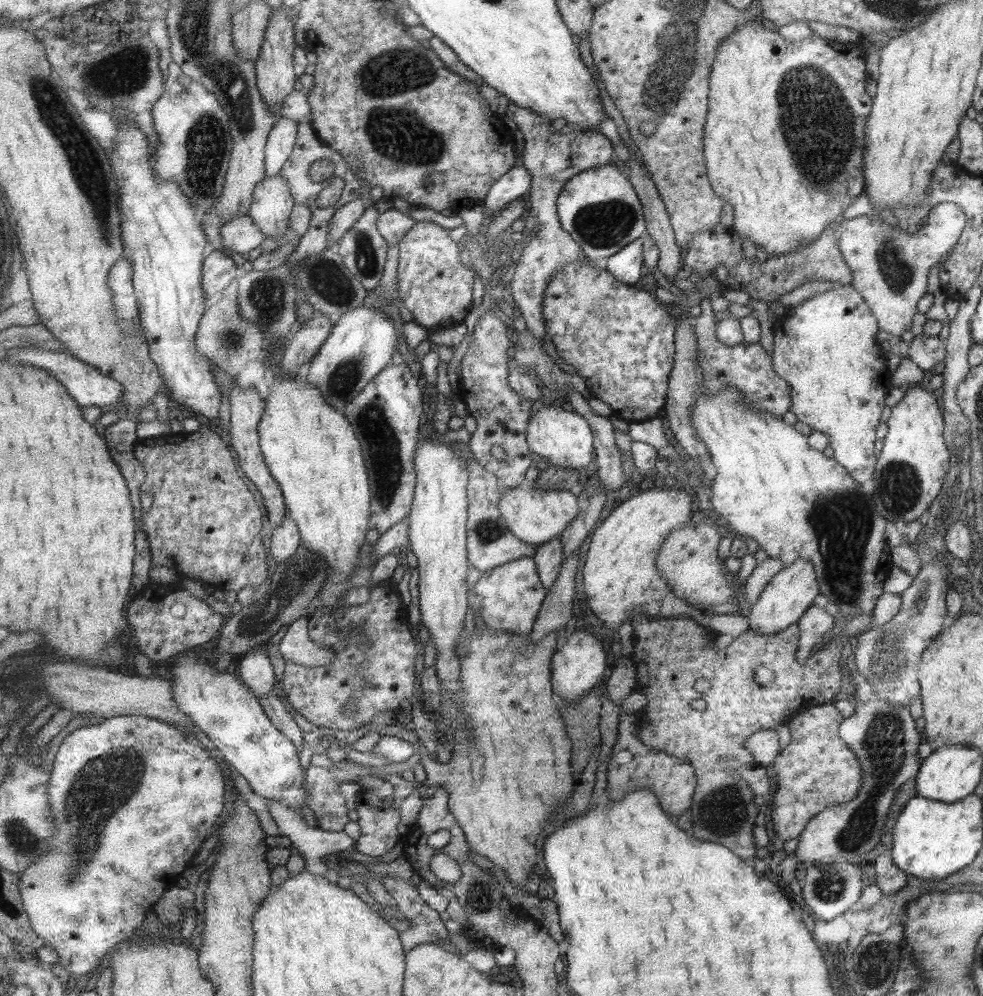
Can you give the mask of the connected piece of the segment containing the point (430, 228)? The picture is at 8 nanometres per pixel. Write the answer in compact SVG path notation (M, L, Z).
M429 220L415 221L398 246L397 292L402 305L411 312L413 322L429 333L463 322L471 308L473 272L459 264L457 244L447 232Z

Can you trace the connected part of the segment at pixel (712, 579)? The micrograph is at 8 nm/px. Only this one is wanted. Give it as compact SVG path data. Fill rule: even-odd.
M690 519L683 526L675 526L657 550L656 568L659 569L661 578L677 598L687 601L693 608L725 604L737 590L738 584L733 582L725 584L725 574L717 558L717 542L719 536L709 524L701 522L700 519L698 521Z

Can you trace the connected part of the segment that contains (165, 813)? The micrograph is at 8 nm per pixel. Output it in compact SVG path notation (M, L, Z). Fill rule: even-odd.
M140 715L123 716L75 729L63 740L55 755L55 764L51 772L49 802L53 804L52 814L55 814L57 835L49 837L49 845L45 853L39 857L39 861L29 865L29 869L25 869L25 873L20 877L20 888L25 908L32 919L35 933L40 938L40 944L51 946L57 952L64 976L71 975L76 978L98 968L119 944L130 938L133 929L143 922L147 910L154 910L161 894L175 885L177 877L192 865L193 858L206 839L207 831L223 810L223 778L211 756L207 756L207 752L203 752L201 748L187 744L185 738L173 728L173 725L163 724L163 721L157 722L157 719L151 720Z

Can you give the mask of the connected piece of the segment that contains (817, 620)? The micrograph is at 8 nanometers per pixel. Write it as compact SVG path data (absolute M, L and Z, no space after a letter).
M811 604L796 625L799 632L797 659L803 662L813 652L811 648L815 642L819 642L819 638L833 626L833 618L824 609Z

